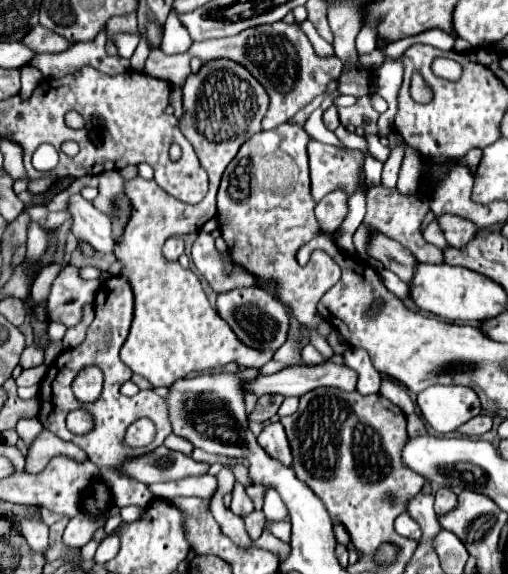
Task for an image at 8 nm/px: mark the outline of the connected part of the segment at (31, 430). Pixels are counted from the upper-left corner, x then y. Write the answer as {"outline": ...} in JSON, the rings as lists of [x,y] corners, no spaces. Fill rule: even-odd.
{"outline":[[[22,417],[20,421],[18,421],[18,425],[16,425],[16,431],[18,431],[18,435],[20,435],[20,439],[26,443],[26,445],[30,445],[34,439],[36,439],[36,435],[42,431],[42,423],[40,423],[40,419],[36,419],[36,417]]]}

